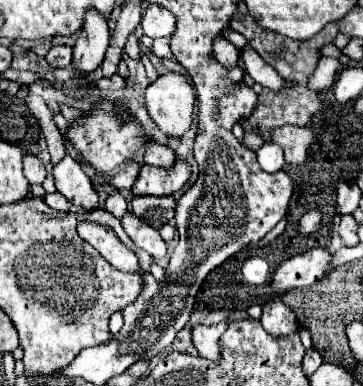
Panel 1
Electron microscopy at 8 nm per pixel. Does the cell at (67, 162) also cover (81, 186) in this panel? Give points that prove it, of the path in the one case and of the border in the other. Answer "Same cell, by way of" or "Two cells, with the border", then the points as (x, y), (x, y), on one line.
Same cell, by way of (83, 185)

